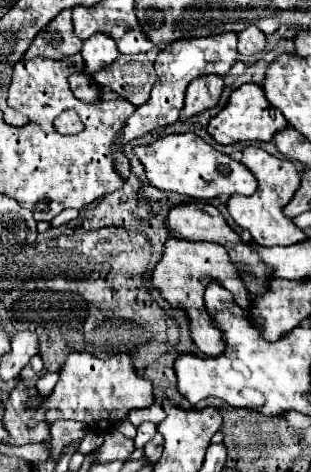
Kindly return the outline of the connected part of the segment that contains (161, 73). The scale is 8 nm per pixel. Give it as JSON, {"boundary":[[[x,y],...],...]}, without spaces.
{"boundary":[[[221,33],[221,35],[211,35],[211,37],[199,37],[199,39],[181,39],[173,41],[169,47],[161,49],[157,59],[155,59],[155,71],[157,71],[157,81],[151,91],[151,99],[137,107],[135,113],[125,121],[123,131],[119,133],[119,139],[113,143],[113,163],[115,171],[119,173],[121,179],[127,179],[131,175],[131,165],[129,159],[125,157],[123,147],[131,143],[133,139],[139,139],[157,127],[167,127],[179,119],[183,97],[185,97],[185,87],[201,75],[219,75],[227,77],[229,69],[235,65],[239,59],[237,53],[237,35],[235,33]]]}

